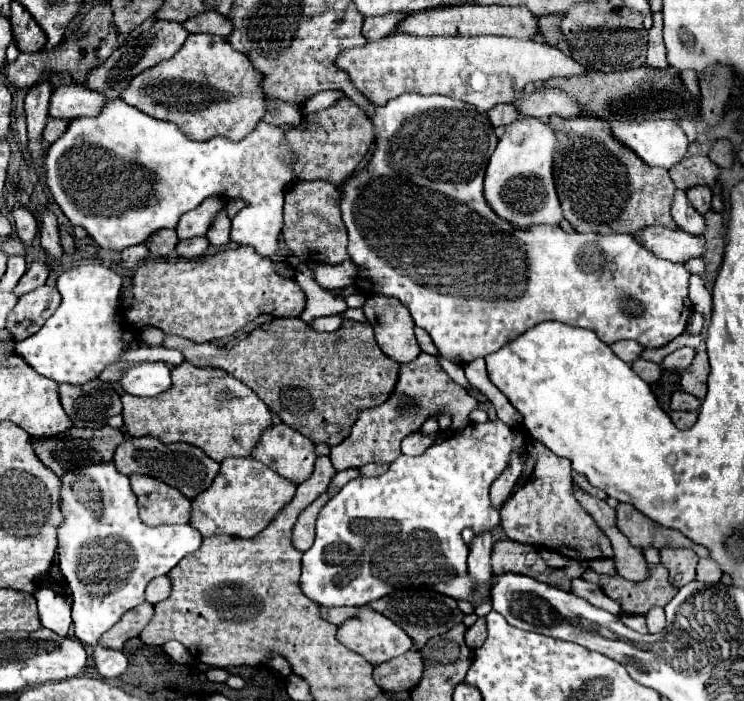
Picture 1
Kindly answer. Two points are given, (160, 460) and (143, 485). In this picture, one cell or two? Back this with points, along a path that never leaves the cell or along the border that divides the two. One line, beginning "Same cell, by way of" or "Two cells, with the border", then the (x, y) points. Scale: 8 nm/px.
Two cells, with the border (129, 477), (134, 473), (154, 476), (166, 482), (169, 486), (177, 488), (179, 492), (182, 492), (187, 498), (191, 499)

